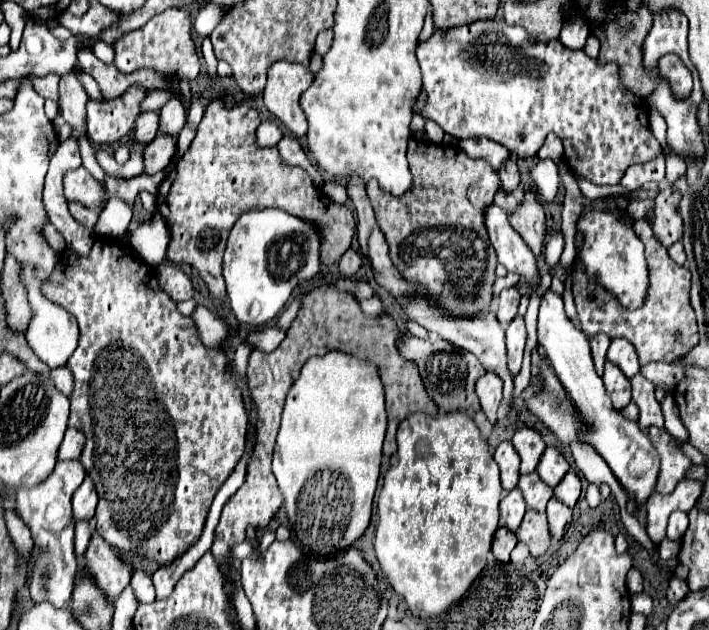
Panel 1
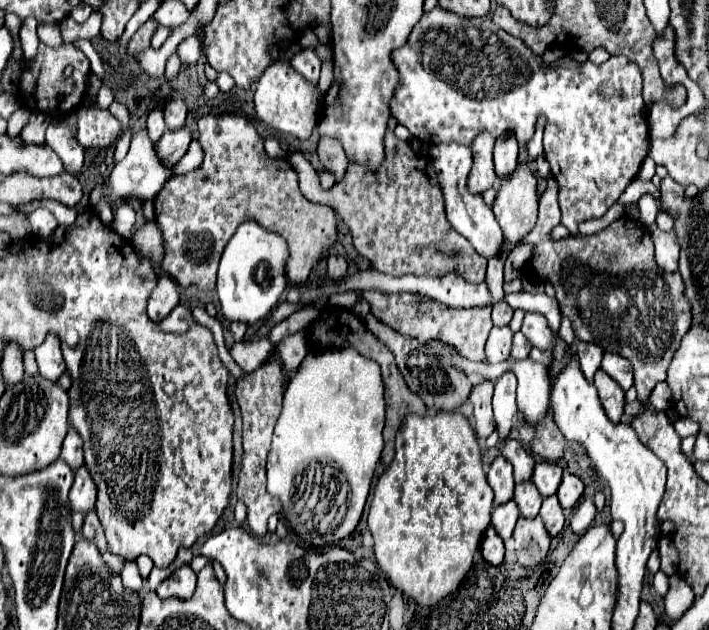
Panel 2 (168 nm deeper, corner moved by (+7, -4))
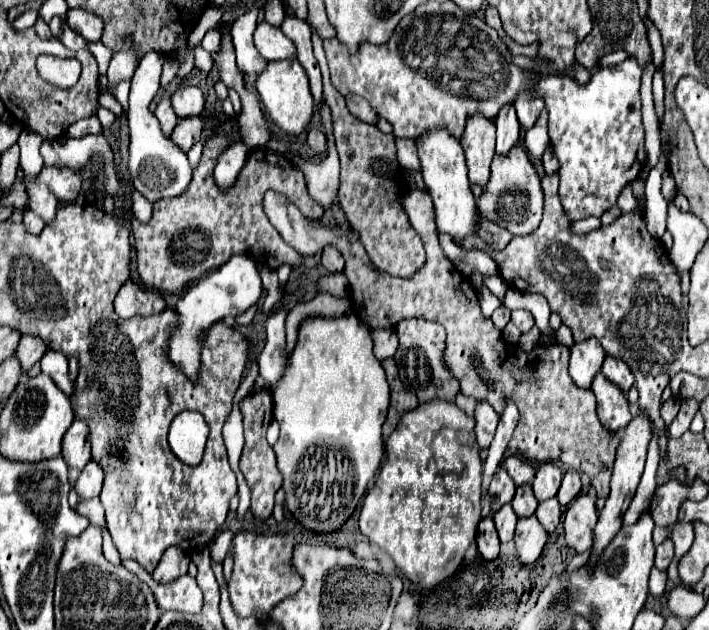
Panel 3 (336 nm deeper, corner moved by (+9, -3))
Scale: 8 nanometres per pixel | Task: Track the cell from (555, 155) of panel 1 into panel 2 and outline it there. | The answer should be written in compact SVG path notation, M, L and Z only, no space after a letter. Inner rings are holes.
M538 127L536 129L536 135L532 137L532 141L528 143L528 155L532 157L532 159L536 159L538 155L542 155L542 127Z

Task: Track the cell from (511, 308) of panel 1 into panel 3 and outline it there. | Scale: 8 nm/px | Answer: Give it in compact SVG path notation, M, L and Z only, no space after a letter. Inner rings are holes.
M500 306L500 308L492 314L492 322L496 324L496 328L504 330L504 326L510 322L510 310L504 308L504 306Z

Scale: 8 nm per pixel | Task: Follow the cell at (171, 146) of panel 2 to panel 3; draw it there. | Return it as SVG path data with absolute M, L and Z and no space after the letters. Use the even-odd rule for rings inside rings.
M194 116L194 118L182 118L178 122L178 126L172 132L172 140L184 150L188 152L192 148L192 144L196 144L200 140L202 134L202 118Z

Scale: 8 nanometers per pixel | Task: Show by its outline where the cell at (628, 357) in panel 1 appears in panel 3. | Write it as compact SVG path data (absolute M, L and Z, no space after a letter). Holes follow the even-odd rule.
M606 356L604 366L602 366L602 374L610 382L614 382L616 386L620 386L624 392L628 392L632 388L632 384L634 384L634 376L632 376L630 368L622 360L618 360L614 356Z

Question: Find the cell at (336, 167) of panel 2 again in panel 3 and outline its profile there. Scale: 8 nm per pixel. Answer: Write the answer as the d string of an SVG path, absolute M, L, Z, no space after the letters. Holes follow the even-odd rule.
M310 128L308 130L308 146L318 154L324 152L326 150L326 136L318 128Z

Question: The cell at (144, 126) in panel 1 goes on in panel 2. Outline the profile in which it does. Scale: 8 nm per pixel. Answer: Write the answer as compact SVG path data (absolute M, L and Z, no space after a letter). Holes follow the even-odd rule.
M156 107L148 113L148 119L146 119L146 131L150 135L152 141L158 141L162 137L162 133L166 131L166 125L164 125L164 117L162 117L162 111Z

